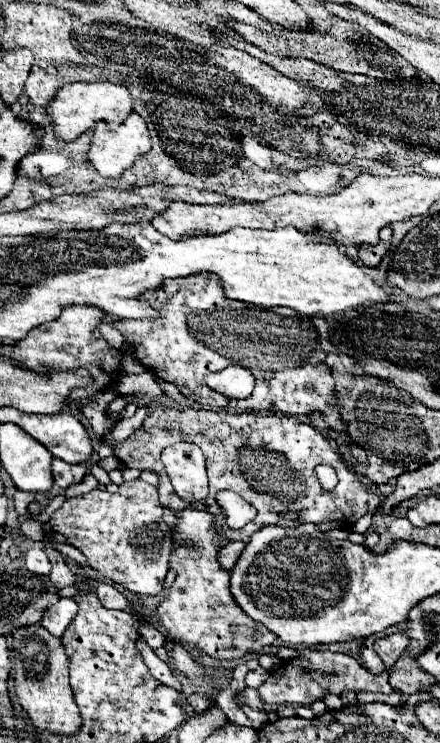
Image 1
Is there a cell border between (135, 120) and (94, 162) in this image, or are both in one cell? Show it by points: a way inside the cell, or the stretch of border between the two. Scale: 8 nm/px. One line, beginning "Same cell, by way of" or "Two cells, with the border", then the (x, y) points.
Same cell, by way of (105, 154)

